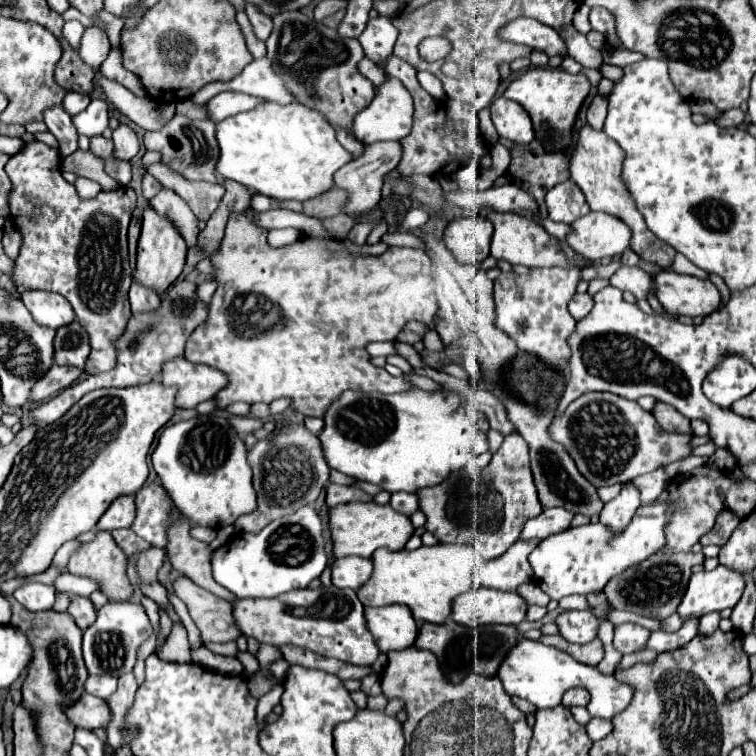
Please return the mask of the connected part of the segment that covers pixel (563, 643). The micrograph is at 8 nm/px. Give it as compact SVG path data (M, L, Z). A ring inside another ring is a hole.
M553 634L553 636L541 636L541 642L547 644L547 646L555 646L555 648L561 648L561 650L569 650L569 644L561 634Z

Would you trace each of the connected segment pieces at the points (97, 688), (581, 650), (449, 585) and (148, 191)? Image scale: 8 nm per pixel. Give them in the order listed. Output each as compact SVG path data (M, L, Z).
M89 676L85 680L85 692L99 696L99 698L107 698L117 690L117 678L113 676Z
M599 638L591 640L589 644L573 644L573 658L587 664L587 666L597 666L605 656L603 644Z
M465 544L421 546L411 552L391 552L387 548L377 548L371 556L371 562L373 576L357 590L363 606L405 604L417 622L421 620L433 624L443 624L449 618L455 596L477 586L477 572L483 566L483 560L477 556L475 548Z
M145 174L145 176L143 176L143 196L145 196L147 200L151 200L161 188L163 188L163 186L157 184L157 180L153 178L153 174Z

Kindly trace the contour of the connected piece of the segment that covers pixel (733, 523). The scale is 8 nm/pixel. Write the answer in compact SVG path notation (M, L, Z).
M723 510L723 512L717 516L717 524L715 524L713 532L709 532L709 536L703 536L703 538L701 538L701 544L703 544L703 546L707 546L707 544L723 546L723 544L729 540L731 532L737 528L739 522L741 522L741 518L739 518L735 512Z

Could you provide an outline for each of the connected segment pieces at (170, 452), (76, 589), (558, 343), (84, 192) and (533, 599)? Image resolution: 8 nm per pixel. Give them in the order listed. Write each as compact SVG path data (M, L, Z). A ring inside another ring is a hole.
M197 416L167 426L151 458L163 488L181 514L189 516L193 526L231 526L241 514L249 514L257 508L247 448L223 416Z
M71 574L57 576L53 586L57 590L67 590L67 592L73 592L73 594L79 594L79 596L89 596L91 592L97 590L97 584L93 584L93 580L77 578L77 576L71 576Z
M535 268L531 274L501 274L495 280L495 324L501 326L515 342L517 348L541 356L547 364L561 366L567 372L569 346L565 344L569 332L575 328L575 320L567 310L567 302L573 298L579 282L579 270L563 268Z
M81 176L77 178L75 188L77 188L81 198L93 198L93 196L97 196L101 192L101 184L99 182L89 180L89 178L81 178Z
M533 582L521 584L517 588L517 594L527 602L527 604L537 604L537 606L547 606L549 604L549 596L545 596L541 592L541 588L537 588Z

